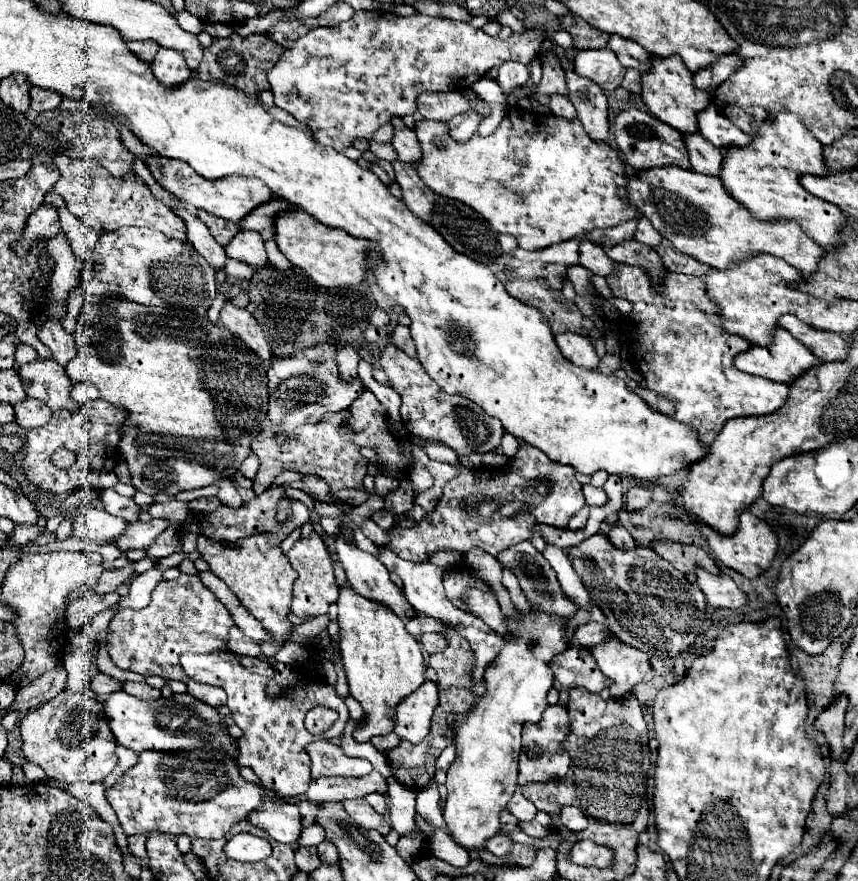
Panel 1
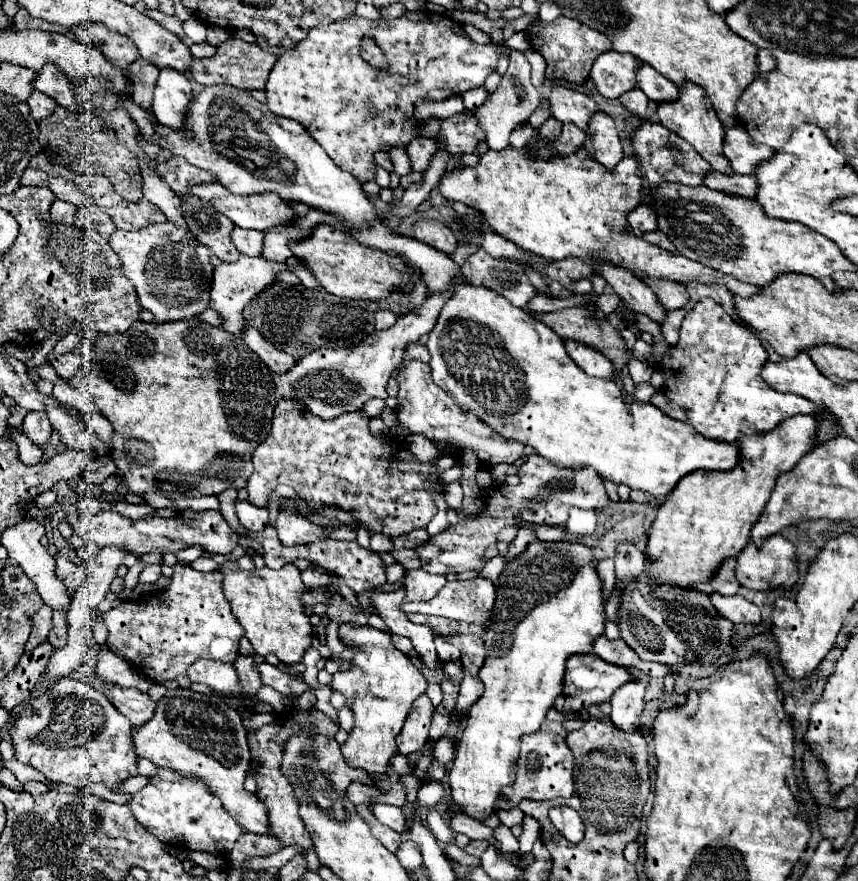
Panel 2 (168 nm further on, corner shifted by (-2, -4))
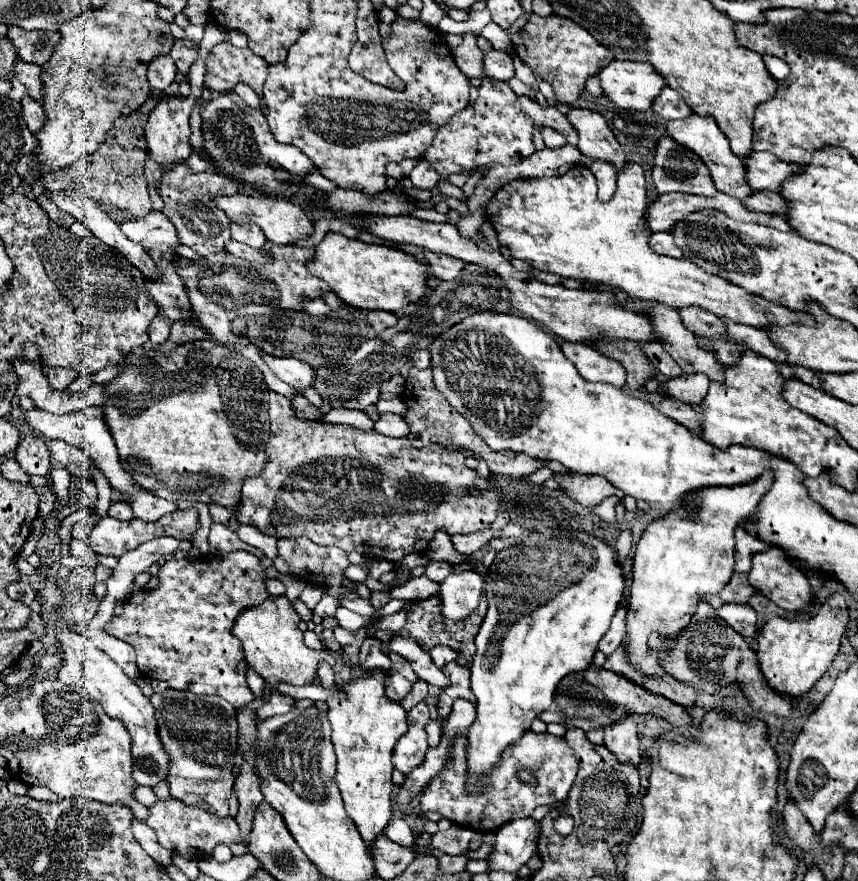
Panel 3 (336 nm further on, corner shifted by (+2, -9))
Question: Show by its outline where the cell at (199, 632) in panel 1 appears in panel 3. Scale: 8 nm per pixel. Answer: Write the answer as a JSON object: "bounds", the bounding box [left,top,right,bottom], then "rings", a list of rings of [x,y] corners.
{"bounds":[104,551,268,709],"rings":[[[234,551],[222,557],[220,563],[204,557],[204,561],[168,561],[158,571],[160,587],[156,591],[138,591],[128,597],[124,605],[124,613],[120,617],[112,617],[104,631],[122,637],[136,651],[138,669],[146,679],[168,681],[172,689],[192,691],[192,693],[210,693],[226,699],[236,709],[254,701],[254,693],[246,683],[246,665],[244,653],[240,649],[238,637],[232,635],[232,625],[238,613],[246,607],[260,605],[268,591],[264,587],[266,573],[260,567],[260,559],[248,551]]]}

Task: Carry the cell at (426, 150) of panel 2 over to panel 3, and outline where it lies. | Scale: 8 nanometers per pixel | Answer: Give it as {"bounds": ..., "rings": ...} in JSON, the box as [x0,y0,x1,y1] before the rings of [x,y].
{"bounds":[410,157,440,189],"rings":[[[422,157],[416,161],[416,167],[410,173],[410,181],[418,189],[432,189],[432,187],[436,187],[438,179],[440,179],[440,175],[436,173],[436,169],[432,169],[432,165],[428,165],[428,161],[424,161]]]}

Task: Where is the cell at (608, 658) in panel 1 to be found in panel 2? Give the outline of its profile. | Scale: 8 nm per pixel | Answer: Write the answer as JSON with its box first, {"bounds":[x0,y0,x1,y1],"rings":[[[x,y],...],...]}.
{"bounds":[610,668,648,732],"rings":[[[636,668],[632,670],[632,674],[640,676],[640,680],[620,686],[610,700],[612,704],[610,722],[624,732],[634,732],[642,728],[640,714],[644,710],[644,690],[648,686],[648,676],[644,676],[642,672],[636,672]]]}

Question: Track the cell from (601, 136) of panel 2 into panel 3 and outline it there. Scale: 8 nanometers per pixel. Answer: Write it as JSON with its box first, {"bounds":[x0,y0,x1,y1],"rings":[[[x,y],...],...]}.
{"bounds":[590,161,618,201],"rings":[[[592,161],[590,169],[597,180],[598,197],[602,201],[608,201],[616,191],[616,175],[618,173],[616,173],[615,167],[608,161]]]}

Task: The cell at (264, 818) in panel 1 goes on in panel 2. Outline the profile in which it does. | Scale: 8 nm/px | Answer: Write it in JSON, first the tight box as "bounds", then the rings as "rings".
{"bounds":[134,688,268,836],"rings":[[[176,688],[166,690],[160,698],[156,714],[148,724],[134,730],[136,754],[148,758],[160,768],[168,768],[186,778],[202,780],[208,790],[222,800],[224,810],[252,834],[268,836],[266,808],[258,796],[244,790],[244,772],[252,760],[248,748],[248,732],[242,726],[242,716],[236,708],[228,706],[224,698],[198,694],[192,690]]]}

